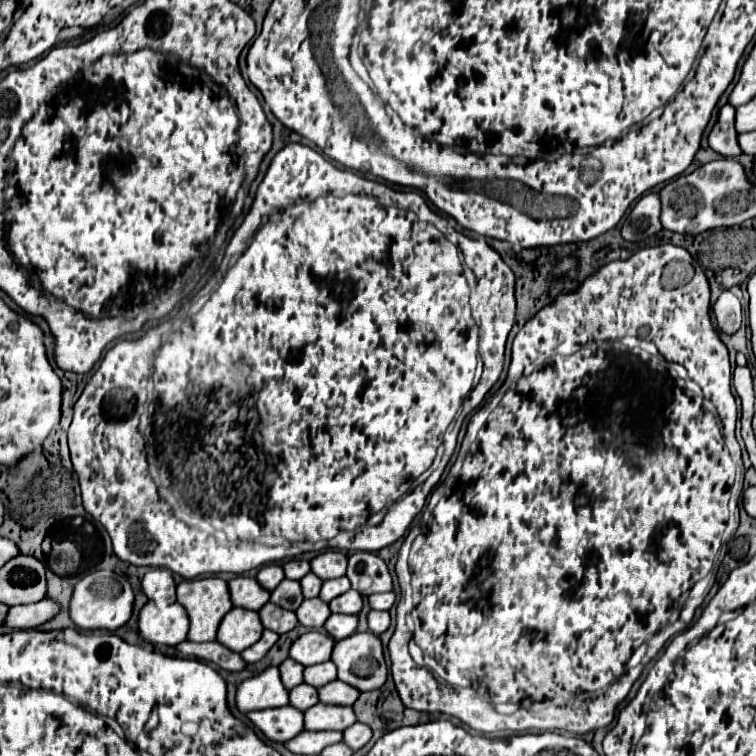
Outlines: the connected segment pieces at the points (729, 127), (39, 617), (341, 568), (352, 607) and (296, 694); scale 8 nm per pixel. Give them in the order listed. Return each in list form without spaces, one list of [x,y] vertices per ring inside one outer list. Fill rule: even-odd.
[[[724,105],[718,111],[718,119],[708,135],[708,145],[710,145],[710,149],[714,149],[716,153],[720,153],[724,157],[738,157],[742,151],[738,147],[736,135],[738,133],[734,129],[734,107]]]
[[[42,599],[38,603],[30,603],[30,605],[16,605],[10,607],[4,619],[4,627],[8,629],[30,629],[30,627],[38,627],[44,621],[48,621],[50,617],[54,617],[58,611],[58,605]]]
[[[324,551],[310,561],[310,569],[312,569],[312,573],[316,573],[316,577],[320,577],[324,581],[324,579],[342,577],[346,573],[346,563],[348,563],[348,559],[342,553]]]
[[[350,589],[350,591],[342,593],[340,597],[332,599],[328,603],[328,607],[330,607],[332,613],[352,613],[354,615],[354,613],[358,613],[362,609],[362,595],[358,591],[354,591],[354,589]]]
[[[296,685],[290,689],[290,705],[296,707],[296,709],[308,709],[310,705],[316,705],[318,703],[318,695],[316,695],[316,689],[312,685]]]

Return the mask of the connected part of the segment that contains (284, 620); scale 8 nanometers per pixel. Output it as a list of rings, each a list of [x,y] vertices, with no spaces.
[[[266,603],[264,609],[258,611],[260,615],[260,621],[264,625],[264,629],[270,629],[270,631],[276,631],[276,633],[288,633],[290,629],[294,629],[298,625],[298,619],[294,615],[294,611],[286,611],[286,609],[280,609],[278,605],[274,603]]]

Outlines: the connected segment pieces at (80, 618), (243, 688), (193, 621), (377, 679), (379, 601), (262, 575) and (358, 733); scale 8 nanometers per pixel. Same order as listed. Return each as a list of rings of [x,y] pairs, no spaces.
[[[96,571],[96,573],[82,577],[74,585],[68,613],[70,613],[72,623],[78,629],[84,629],[84,631],[96,631],[96,629],[116,631],[118,627],[122,627],[130,619],[132,601],[134,601],[132,587],[122,575],[116,575],[114,571]]]
[[[266,667],[262,673],[244,679],[236,687],[236,707],[242,713],[284,705],[288,705],[288,691],[284,689],[276,667]]]
[[[220,577],[182,581],[176,587],[176,597],[190,619],[188,641],[214,641],[224,613],[232,609],[226,581]]]
[[[354,633],[336,641],[330,661],[336,665],[338,679],[360,691],[380,689],[388,675],[382,643],[372,633]]]
[[[380,593],[380,595],[370,595],[368,597],[368,603],[372,609],[378,609],[378,611],[388,611],[394,603],[394,593]]]
[[[266,565],[258,571],[256,579],[260,581],[260,585],[264,585],[264,589],[272,591],[284,579],[284,571],[280,565]]]
[[[354,723],[354,725],[350,725],[348,729],[344,729],[342,741],[344,741],[350,749],[356,751],[356,749],[364,747],[364,745],[370,741],[370,737],[372,737],[372,731],[370,731],[368,725],[364,725],[364,723]]]

